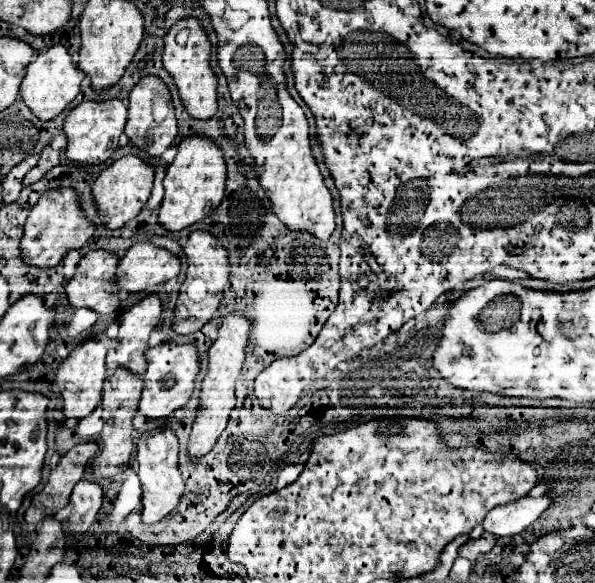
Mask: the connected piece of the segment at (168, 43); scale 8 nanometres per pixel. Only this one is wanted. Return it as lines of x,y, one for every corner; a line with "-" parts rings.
187,18
181,20
171,28
165,36
165,50
163,50
163,68
173,76
175,86
179,90
181,102
191,118
195,120
209,120
217,112
217,76
209,66
211,44
207,34
203,32
199,20

